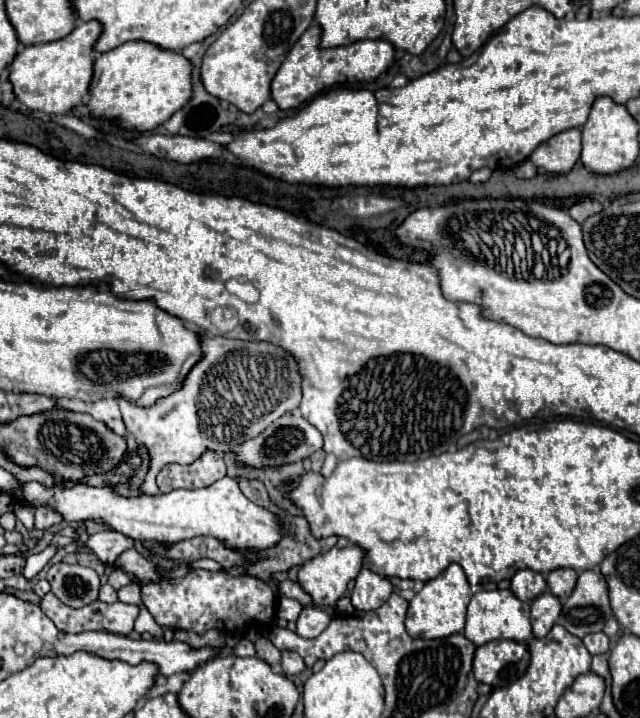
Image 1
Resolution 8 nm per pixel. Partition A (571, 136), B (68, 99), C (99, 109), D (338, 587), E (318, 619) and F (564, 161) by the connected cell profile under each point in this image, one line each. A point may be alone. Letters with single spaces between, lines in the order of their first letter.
A F
B
C
D
E

